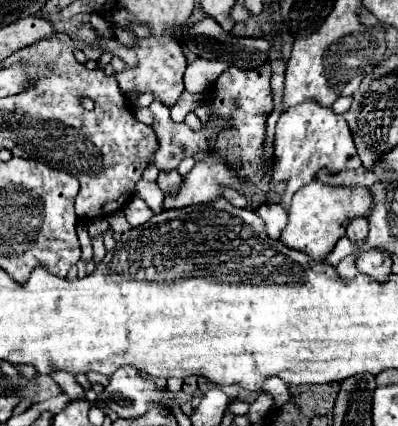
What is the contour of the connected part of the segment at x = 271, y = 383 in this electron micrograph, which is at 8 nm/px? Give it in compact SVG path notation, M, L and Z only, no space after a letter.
M268 377L264 381L264 385L260 387L262 393L270 393L274 397L274 405L284 405L290 401L290 393L288 393L288 385L278 379L278 377Z

